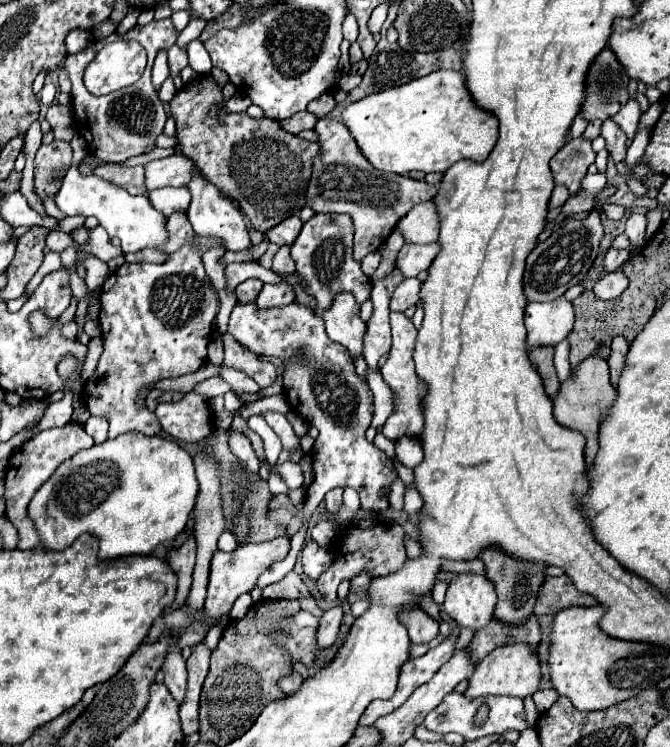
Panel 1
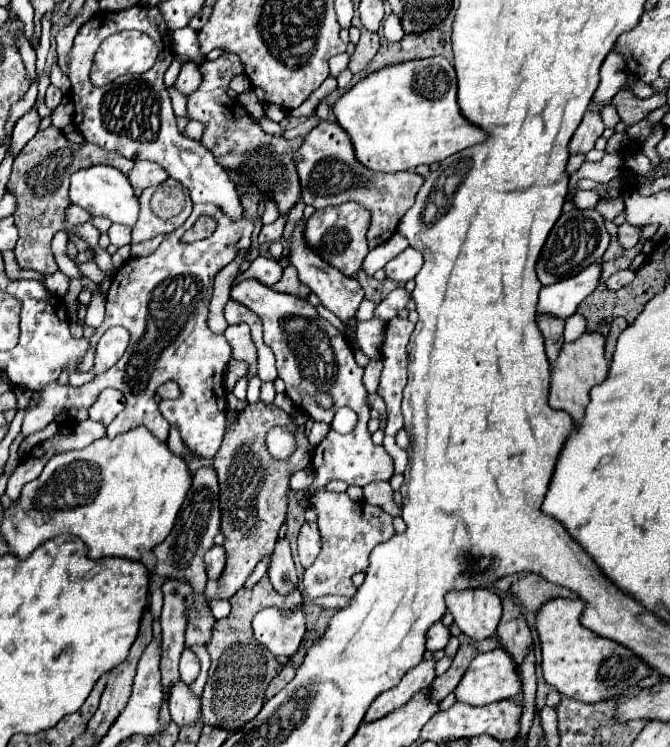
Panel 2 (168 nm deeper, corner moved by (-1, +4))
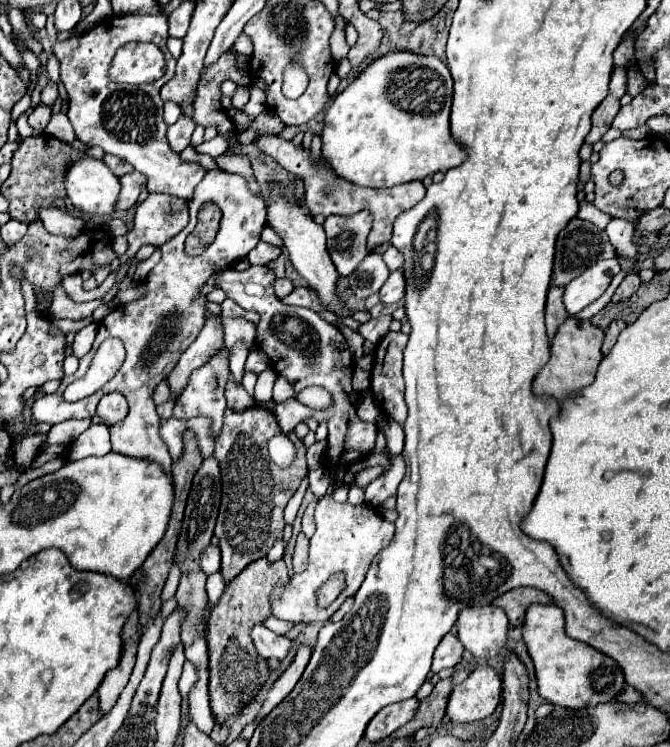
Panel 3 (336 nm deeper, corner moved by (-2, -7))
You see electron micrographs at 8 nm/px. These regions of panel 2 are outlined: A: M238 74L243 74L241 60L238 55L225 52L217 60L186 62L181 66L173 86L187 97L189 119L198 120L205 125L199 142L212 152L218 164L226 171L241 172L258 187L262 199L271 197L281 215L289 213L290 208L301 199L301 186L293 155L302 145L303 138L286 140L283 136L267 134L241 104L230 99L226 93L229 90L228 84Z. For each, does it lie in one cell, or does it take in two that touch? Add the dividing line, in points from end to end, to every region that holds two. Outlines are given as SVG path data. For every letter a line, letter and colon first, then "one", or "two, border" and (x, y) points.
A: two, border (201, 62), (202, 79), (197, 88), (186, 96)

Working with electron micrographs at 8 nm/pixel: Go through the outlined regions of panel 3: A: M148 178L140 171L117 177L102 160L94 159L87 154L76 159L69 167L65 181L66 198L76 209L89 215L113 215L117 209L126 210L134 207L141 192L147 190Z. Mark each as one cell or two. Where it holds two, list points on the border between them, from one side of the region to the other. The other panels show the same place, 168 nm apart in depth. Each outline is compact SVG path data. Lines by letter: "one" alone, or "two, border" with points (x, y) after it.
A: two, border (120, 178), (118, 180), (120, 190), (117, 208)

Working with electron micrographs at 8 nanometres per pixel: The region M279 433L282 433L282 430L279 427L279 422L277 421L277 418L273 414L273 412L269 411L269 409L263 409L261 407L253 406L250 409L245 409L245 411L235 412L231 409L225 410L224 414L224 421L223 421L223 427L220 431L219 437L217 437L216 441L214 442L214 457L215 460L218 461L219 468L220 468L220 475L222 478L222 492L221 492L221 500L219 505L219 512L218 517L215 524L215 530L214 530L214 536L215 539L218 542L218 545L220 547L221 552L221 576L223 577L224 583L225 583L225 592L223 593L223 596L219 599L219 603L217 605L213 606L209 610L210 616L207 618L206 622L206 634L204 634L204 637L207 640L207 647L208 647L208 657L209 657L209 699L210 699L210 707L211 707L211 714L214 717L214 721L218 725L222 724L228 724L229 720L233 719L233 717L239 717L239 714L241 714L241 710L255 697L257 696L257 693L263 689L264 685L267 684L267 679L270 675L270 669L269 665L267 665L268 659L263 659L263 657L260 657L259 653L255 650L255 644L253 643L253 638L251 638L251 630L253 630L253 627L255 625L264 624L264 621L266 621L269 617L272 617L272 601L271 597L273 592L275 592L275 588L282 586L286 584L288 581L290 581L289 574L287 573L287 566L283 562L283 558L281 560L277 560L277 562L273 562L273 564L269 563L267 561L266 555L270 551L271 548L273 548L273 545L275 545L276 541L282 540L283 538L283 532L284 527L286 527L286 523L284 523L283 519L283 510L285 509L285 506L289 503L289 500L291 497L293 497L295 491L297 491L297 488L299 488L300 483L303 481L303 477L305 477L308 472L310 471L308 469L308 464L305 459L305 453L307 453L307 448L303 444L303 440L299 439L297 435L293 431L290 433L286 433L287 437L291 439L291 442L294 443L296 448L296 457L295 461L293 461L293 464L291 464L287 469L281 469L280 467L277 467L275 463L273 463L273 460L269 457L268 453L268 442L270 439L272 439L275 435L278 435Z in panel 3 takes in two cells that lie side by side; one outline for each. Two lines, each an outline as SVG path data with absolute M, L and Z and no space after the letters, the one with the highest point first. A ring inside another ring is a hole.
M253 406L245 411L235 412L231 409L225 410L223 427L219 437L214 442L214 457L218 461L220 475L222 478L222 492L219 505L218 517L215 524L214 536L218 542L221 552L221 576L225 586L234 582L239 574L257 559L266 558L267 553L273 548L276 541L282 540L284 527L283 510L293 497L300 483L308 472L308 464L305 459L307 448L303 440L299 439L293 431L286 433L296 448L296 457L293 464L287 469L277 467L269 457L268 442L275 435L282 433L279 422L269 409Z
M267 558L257 559L257 561L245 568L242 574L239 574L238 578L234 579L234 582L225 587L225 592L219 599L219 603L209 610L210 616L207 618L207 629L206 634L204 634L207 640L209 657L208 689L211 714L218 725L228 724L233 717L239 717L241 710L247 707L255 699L257 693L267 684L267 679L270 675L269 665L267 665L268 659L260 657L255 650L251 630L255 625L264 624L264 621L272 617L272 594L275 592L275 588L290 581L287 566L283 561L283 558L281 558L281 560L271 564L267 561Z

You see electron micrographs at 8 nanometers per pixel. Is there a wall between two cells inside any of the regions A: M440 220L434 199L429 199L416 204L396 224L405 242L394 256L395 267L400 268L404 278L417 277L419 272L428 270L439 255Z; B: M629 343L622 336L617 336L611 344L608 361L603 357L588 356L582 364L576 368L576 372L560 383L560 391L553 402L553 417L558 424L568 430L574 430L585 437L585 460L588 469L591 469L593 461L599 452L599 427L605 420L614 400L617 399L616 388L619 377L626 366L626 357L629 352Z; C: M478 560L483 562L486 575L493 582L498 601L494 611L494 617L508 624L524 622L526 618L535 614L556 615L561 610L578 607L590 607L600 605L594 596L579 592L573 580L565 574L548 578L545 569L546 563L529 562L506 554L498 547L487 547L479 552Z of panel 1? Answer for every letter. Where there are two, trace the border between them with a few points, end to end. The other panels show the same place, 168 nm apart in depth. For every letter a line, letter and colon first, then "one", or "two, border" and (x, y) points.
A: two, border (437, 241), (428, 243), (405, 242)
B: two, border (608, 361), (609, 380), (615, 389)
C: two, border (547, 577), (538, 590), (533, 605), (534, 612)

